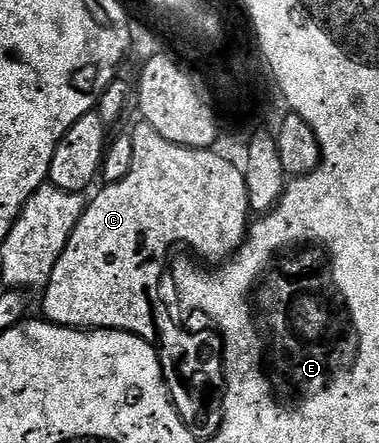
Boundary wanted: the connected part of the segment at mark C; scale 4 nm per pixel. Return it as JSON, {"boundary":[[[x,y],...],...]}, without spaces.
{"boundary":[[[139,121],[137,125],[130,134],[132,168],[128,168],[124,180],[103,185],[103,190],[89,199],[44,287],[41,317],[57,326],[83,330],[127,330],[145,342],[154,342],[158,334],[158,285],[162,282],[166,253],[183,242],[203,254],[210,261],[207,263],[225,263],[245,243],[252,211],[241,165],[233,166],[214,148],[203,152],[172,144],[172,140],[164,140],[147,122]]]}

